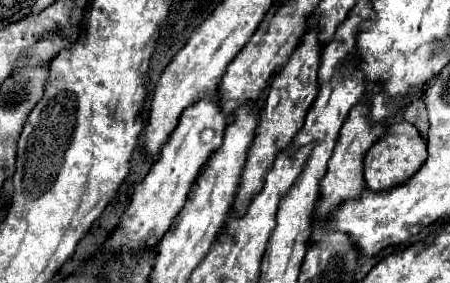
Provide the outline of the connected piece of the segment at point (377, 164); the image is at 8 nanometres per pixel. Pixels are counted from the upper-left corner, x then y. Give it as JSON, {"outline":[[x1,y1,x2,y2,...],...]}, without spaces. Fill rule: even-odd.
{"outline":[[395,121,387,127,385,135,375,141,375,145,365,155,365,185,371,191,383,191,393,189,401,183,405,183,409,177,413,177,419,167,427,159,427,145,423,137,419,135,417,127,409,121]]}

